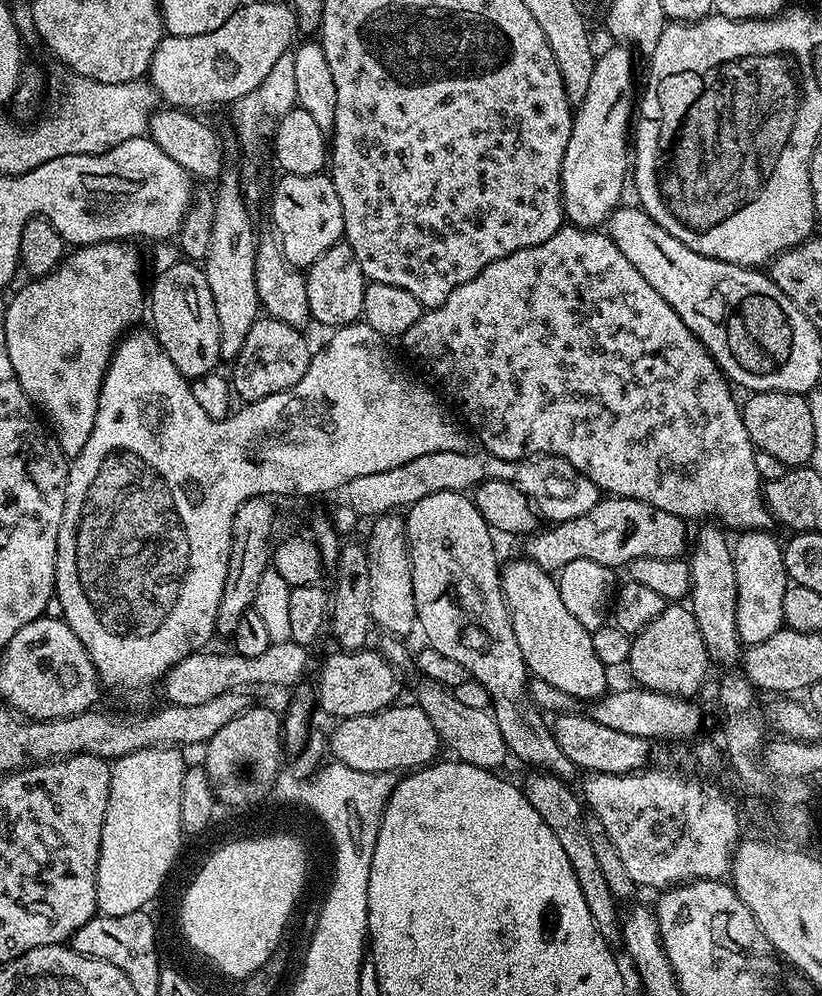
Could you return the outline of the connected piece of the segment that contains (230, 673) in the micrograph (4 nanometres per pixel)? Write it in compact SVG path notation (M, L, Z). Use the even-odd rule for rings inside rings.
M287 640L286 643L273 643L266 648L265 653L257 657L246 658L235 652L218 654L216 652L192 652L171 668L164 676L162 687L166 700L180 706L197 706L219 694L248 688L246 686L288 686L295 685L302 674L303 645Z

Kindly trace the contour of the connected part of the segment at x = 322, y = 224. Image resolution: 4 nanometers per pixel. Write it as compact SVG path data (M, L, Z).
M284 174L279 178L272 192L274 236L280 242L284 257L295 268L307 270L320 255L342 240L342 202L338 202L338 190L334 190L331 175Z

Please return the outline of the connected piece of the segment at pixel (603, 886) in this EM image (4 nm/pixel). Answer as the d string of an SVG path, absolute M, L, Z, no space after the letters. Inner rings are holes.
M532 770L522 783L524 796L542 814L542 822L554 830L554 838L562 842L562 850L566 850L566 858L570 858L570 866L574 866L574 874L578 878L578 886L582 886L582 894L586 894L586 902L590 906L590 918L598 926L602 938L609 944L616 946L622 940L622 912L616 909L616 896L608 885L608 876L596 857L596 844L588 833L588 824L584 821L586 808L581 797L572 793L572 784L569 781L558 778L552 772Z

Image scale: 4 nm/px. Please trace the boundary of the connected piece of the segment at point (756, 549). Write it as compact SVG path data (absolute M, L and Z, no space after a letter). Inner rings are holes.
M768 530L759 532L741 532L732 544L732 561L736 571L736 622L741 645L757 644L770 634L779 632L785 627L784 622L784 599L786 590L790 586L788 571L784 565L784 550L781 541L776 541L772 537L773 533Z

